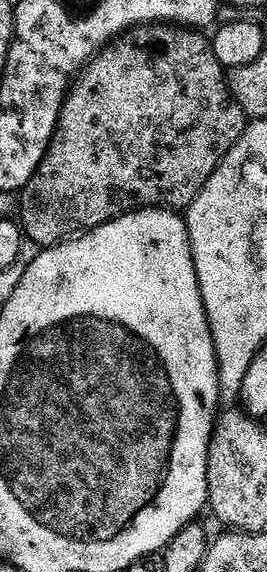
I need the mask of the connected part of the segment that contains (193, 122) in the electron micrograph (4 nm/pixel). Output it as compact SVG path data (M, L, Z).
M168 23L142 25L128 30L127 33L121 33L115 41L111 41L84 66L79 76L75 78L68 96L64 98L64 106L56 130L38 171L18 197L18 213L20 209L18 221L24 230L25 238L31 244L33 241L34 244L40 245L36 247L59 245L73 235L88 233L91 229L106 224L107 221L123 217L124 214L138 209L167 207L173 211L184 211L194 203L202 187L206 187L210 175L214 175L214 171L223 163L224 156L234 147L237 138L243 134L250 122L242 107L230 98L226 70L212 54L211 40L200 33L203 32L193 31L188 27L173 27Z

